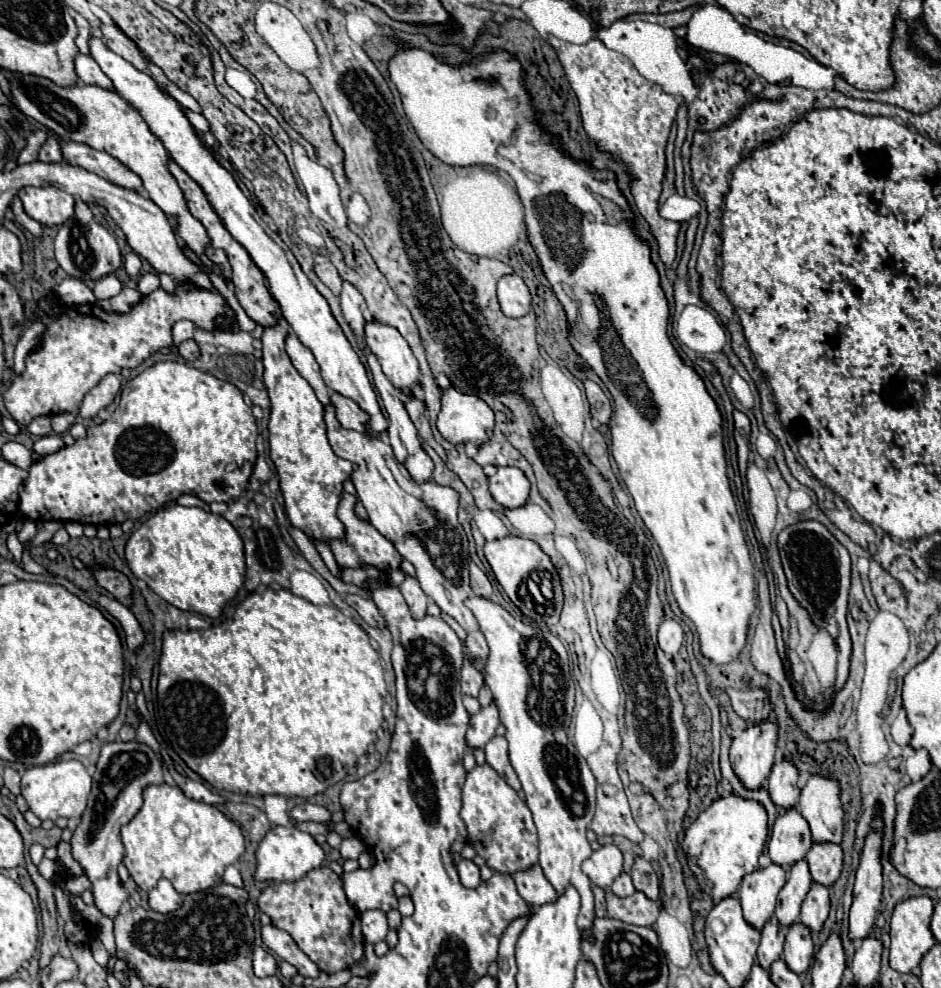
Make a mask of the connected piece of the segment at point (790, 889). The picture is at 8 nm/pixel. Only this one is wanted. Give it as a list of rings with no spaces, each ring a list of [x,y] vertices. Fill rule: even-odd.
[[[806,859],[796,861],[790,869],[788,869],[788,879],[786,885],[782,887],[780,895],[778,895],[778,903],[776,903],[776,919],[780,925],[788,927],[792,923],[798,921],[800,917],[800,905],[810,889],[812,877],[808,875],[808,863]]]

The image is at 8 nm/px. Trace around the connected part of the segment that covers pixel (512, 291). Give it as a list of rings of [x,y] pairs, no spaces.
[[[504,275],[498,281],[498,301],[508,317],[522,317],[530,311],[530,291],[520,275]]]

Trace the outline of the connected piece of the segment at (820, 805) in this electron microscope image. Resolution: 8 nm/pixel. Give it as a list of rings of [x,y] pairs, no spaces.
[[[810,775],[796,809],[810,823],[814,841],[842,841],[844,809],[840,801],[840,783],[836,783],[836,779]]]

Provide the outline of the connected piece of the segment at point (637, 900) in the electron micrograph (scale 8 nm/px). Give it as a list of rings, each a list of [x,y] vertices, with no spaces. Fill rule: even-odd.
[[[606,891],[606,911],[608,911],[608,917],[612,919],[650,927],[656,923],[660,915],[660,903],[648,899],[642,891],[636,891],[634,895],[624,899],[620,899],[618,895],[612,895],[612,891]]]

